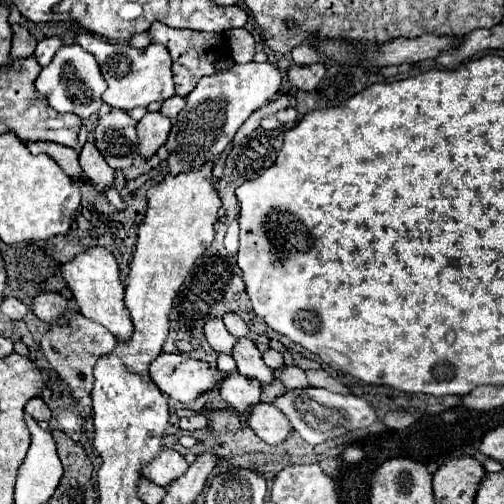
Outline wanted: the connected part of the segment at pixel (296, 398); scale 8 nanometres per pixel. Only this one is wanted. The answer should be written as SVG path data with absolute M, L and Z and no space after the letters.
M314 386L286 390L272 404L288 416L294 432L298 432L302 436L302 440L306 440L308 444L320 444L330 438L342 436L350 430L366 428L376 420L372 406L364 398L358 398L354 394L336 394L336 392L330 392L324 388L314 388Z

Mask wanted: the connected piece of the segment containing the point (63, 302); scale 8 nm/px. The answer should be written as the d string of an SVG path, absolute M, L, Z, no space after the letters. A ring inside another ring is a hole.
M42 292L32 300L34 314L44 322L58 324L58 320L62 320L58 316L62 316L62 312L66 312L68 306L70 306L70 302L66 298L62 298L58 292Z

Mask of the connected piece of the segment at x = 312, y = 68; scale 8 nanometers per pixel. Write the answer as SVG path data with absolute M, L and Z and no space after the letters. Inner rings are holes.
M292 64L288 68L288 80L298 90L314 90L318 86L318 82L322 80L324 72L326 72L324 64L310 64L310 66Z

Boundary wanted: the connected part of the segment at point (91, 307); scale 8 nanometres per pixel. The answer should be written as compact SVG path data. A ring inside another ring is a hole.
M102 246L88 248L86 252L78 254L74 260L70 260L62 266L62 276L64 276L66 286L74 294L80 312L86 318L106 326L118 340L128 340L132 336L134 328L132 328L130 314L124 308L124 286L120 282L118 262L110 250L106 250Z

